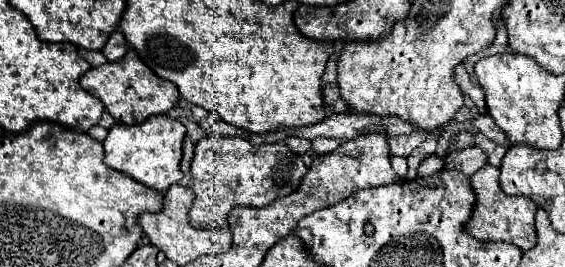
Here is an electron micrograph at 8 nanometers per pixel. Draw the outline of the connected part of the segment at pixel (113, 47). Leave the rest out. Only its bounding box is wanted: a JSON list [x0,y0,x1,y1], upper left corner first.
[101,30,127,62]

